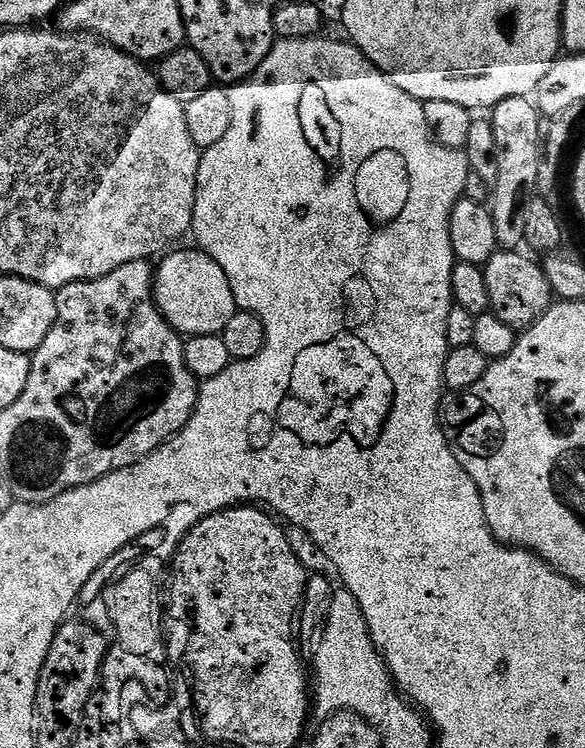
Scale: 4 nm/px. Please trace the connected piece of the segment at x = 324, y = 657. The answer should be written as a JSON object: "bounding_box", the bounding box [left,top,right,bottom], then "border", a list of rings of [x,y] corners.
{"bounding_box":[313,588,398,728],"border":[[[338,588],[333,591],[320,635],[320,644],[316,648],[316,661],[313,664],[315,715],[318,714],[318,718],[323,720],[339,712],[353,712],[365,719],[369,725],[384,728],[388,724],[388,704],[392,704],[388,696],[397,696],[398,690],[391,672],[388,671],[382,655],[369,634],[369,626],[365,615],[362,614],[361,606],[347,589]]]}

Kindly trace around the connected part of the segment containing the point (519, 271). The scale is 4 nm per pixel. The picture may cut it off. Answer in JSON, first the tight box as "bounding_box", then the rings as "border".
{"bounding_box":[483,250,554,330],"border":[[[498,250],[483,265],[486,290],[490,294],[490,311],[502,318],[506,326],[523,330],[530,327],[554,303],[552,287],[546,282],[546,274],[539,263],[531,260],[531,255],[523,256],[523,251]]]}

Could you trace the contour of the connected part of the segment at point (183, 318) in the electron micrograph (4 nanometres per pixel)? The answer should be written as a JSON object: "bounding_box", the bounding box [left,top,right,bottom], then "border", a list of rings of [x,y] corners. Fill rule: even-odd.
{"bounding_box":[152,250,238,337],"border":[[[180,250],[169,251],[159,261],[160,268],[158,264],[154,272],[152,294],[158,310],[181,337],[221,335],[226,322],[230,322],[230,318],[234,318],[238,311],[234,290],[230,290],[230,281],[222,266],[199,250],[176,251]]]}

